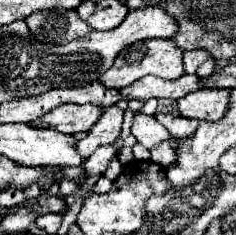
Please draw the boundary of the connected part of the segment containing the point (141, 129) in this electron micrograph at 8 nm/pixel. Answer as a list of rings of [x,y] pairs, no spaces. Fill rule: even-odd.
[[[137,112],[133,118],[131,134],[135,136],[137,144],[141,144],[145,148],[153,148],[163,140],[171,140],[171,134],[153,116],[147,116],[141,112]]]

